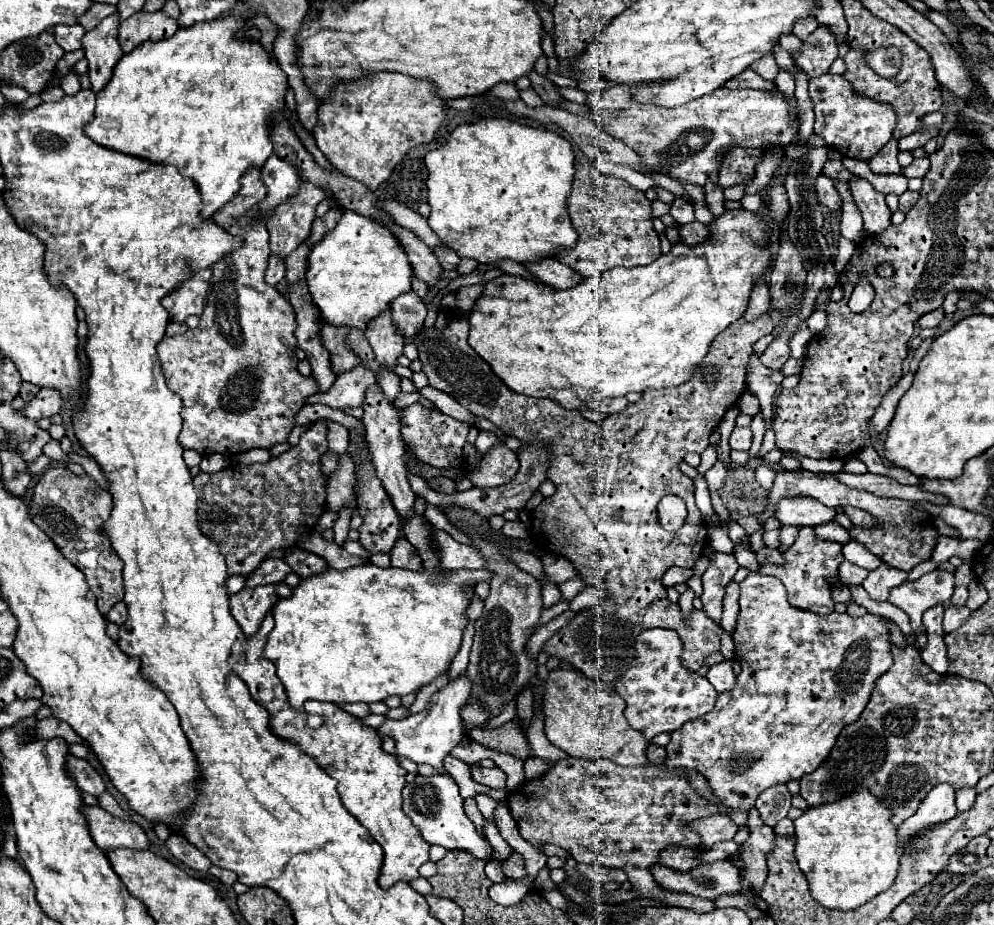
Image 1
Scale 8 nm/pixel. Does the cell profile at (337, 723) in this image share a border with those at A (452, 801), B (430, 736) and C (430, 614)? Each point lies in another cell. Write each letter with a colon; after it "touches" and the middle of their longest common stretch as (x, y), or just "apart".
A: touches (410, 818)
B: touches (377, 734)
C: touches (280, 679)

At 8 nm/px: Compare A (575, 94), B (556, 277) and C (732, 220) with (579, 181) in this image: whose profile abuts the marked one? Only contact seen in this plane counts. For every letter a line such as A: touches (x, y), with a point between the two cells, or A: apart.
A: apart
B: touches (570, 267)
C: touches (623, 267)

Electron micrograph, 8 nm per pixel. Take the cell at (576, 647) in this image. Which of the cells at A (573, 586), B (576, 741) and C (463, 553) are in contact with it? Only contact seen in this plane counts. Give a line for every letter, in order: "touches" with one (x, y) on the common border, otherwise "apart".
A: touches (582, 579)
B: touches (592, 678)
C: apart

